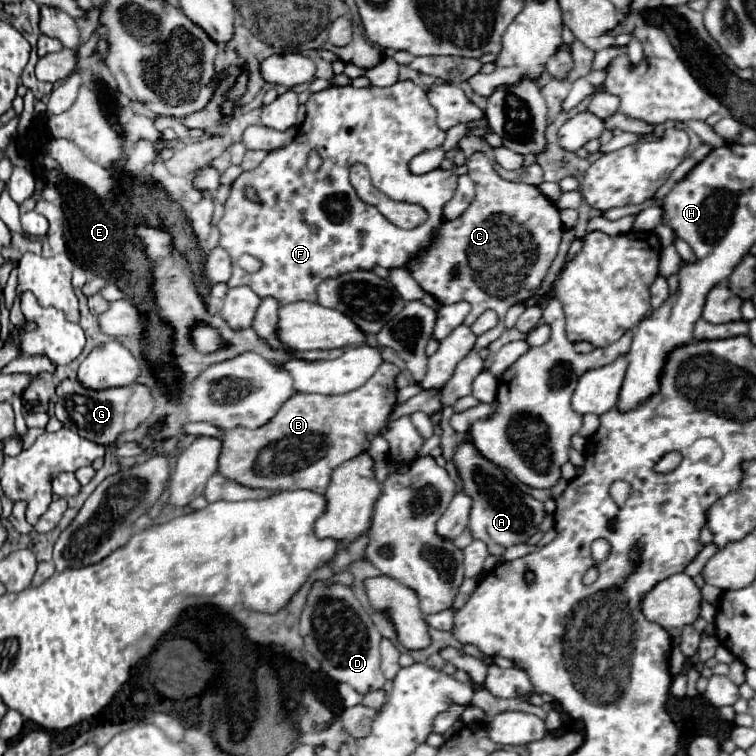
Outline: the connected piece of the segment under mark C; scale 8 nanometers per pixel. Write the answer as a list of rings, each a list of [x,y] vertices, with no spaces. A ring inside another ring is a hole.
[[[476,152],[472,158],[468,158],[466,162],[468,166],[468,176],[474,180],[476,184],[476,198],[470,204],[470,208],[456,220],[452,222],[444,222],[432,242],[428,246],[424,246],[420,250],[420,254],[408,262],[408,270],[414,276],[414,280],[420,284],[420,288],[424,292],[428,292],[430,296],[434,296],[438,302],[448,302],[448,300],[466,300],[472,304],[472,312],[466,316],[464,324],[474,324],[476,318],[484,312],[484,310],[494,310],[500,318],[498,326],[488,330],[486,334],[478,336],[476,340],[476,348],[460,360],[460,364],[456,366],[452,378],[442,386],[442,404],[454,404],[456,400],[464,398],[470,394],[472,390],[472,380],[478,376],[478,372],[484,368],[484,362],[480,358],[480,350],[486,348],[490,342],[494,342],[496,338],[500,338],[500,334],[504,332],[504,316],[508,312],[508,308],[516,302],[524,302],[528,300],[536,288],[540,286],[540,282],[544,280],[552,260],[558,254],[558,246],[562,240],[562,232],[564,232],[564,224],[560,220],[560,212],[556,208],[556,204],[552,200],[546,200],[546,196],[530,184],[524,182],[510,182],[504,180],[488,162],[488,158],[482,152]],[[454,266],[460,266],[462,270],[462,278],[450,278],[450,270]]]

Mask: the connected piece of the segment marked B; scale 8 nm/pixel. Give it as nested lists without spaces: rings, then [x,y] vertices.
[[[382,362],[374,376],[360,388],[340,394],[340,396],[322,396],[322,394],[294,394],[288,398],[282,408],[276,412],[276,416],[266,422],[260,428],[234,428],[224,432],[224,446],[220,454],[220,468],[218,472],[234,480],[246,488],[264,488],[264,490],[314,490],[324,494],[330,482],[332,472],[346,460],[366,452],[370,448],[370,442],[380,434],[380,430],[386,426],[390,412],[396,406],[396,376],[400,368]]]

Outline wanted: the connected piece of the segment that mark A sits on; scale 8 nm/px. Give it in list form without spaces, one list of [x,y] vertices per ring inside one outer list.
[[[466,432],[464,442],[456,448],[452,462],[462,478],[462,490],[472,498],[468,530],[472,532],[472,538],[482,540],[488,546],[490,554],[502,556],[504,548],[526,542],[530,536],[538,532],[538,526],[546,516],[544,504],[534,500],[530,494],[522,494],[518,490],[514,492],[512,482],[504,476],[504,470],[488,458],[484,458],[482,454],[478,454],[478,450],[472,444],[470,432]]]

